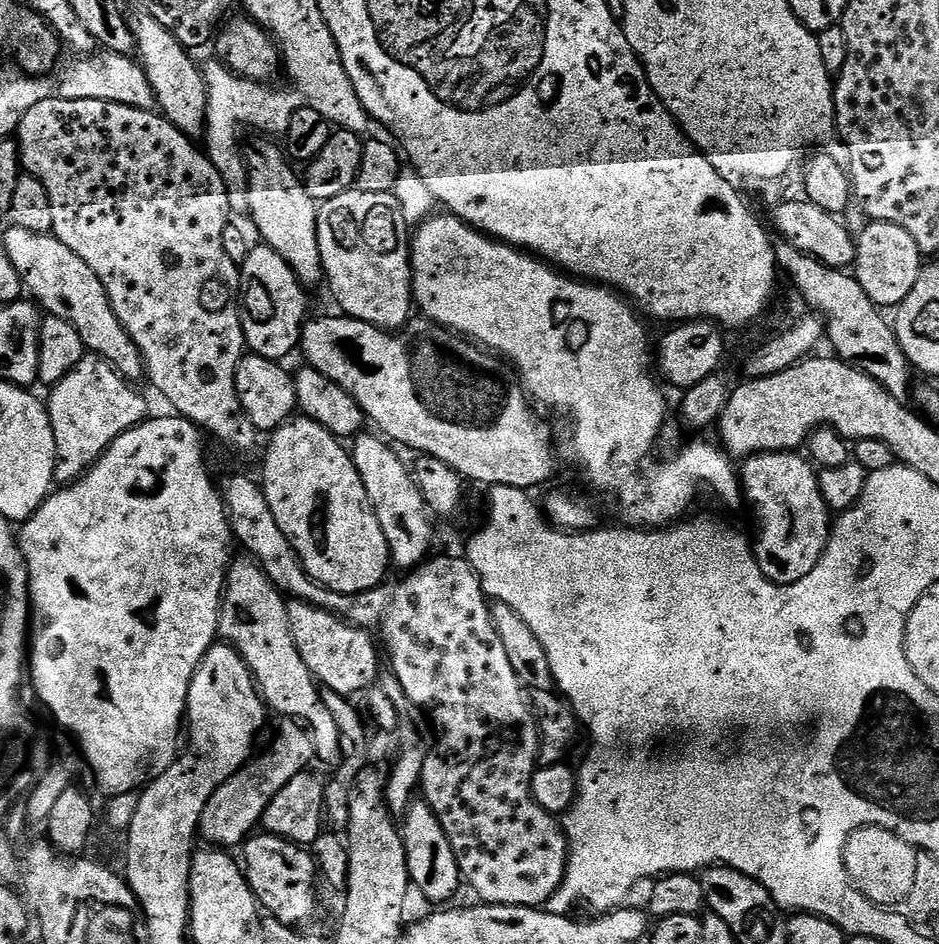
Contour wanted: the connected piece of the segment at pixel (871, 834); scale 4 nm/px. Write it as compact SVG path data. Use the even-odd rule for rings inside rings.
M872 826L872 830L862 830L862 834L848 840L848 854L846 862L852 872L850 886L866 897L874 906L885 910L900 910L910 902L910 892L914 887L914 858L910 848L906 848L902 842L898 842L896 832L878 832L878 826Z

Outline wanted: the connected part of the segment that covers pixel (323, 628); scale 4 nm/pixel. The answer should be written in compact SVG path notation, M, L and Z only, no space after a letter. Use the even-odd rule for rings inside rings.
M303 602L289 603L288 612L297 655L321 685L336 690L342 696L356 698L359 692L366 691L375 682L380 672L380 660L376 657L373 637L365 629Z

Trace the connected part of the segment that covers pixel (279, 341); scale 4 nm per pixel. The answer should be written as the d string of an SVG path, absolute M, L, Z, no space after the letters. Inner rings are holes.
M259 247L249 251L240 268L240 320L244 324L244 342L255 355L280 362L295 348L297 351L301 343L308 304L304 301L305 289L292 267L274 250Z

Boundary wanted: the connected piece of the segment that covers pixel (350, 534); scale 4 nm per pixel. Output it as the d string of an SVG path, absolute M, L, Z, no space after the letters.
M293 418L281 424L271 433L270 439L268 453L264 456L264 497L278 526L282 526L282 534L290 538L292 548L309 576L317 584L345 594L371 592L379 588L390 569L388 539L366 494L356 463L352 461L351 451L340 445L343 443L333 432L307 418Z

